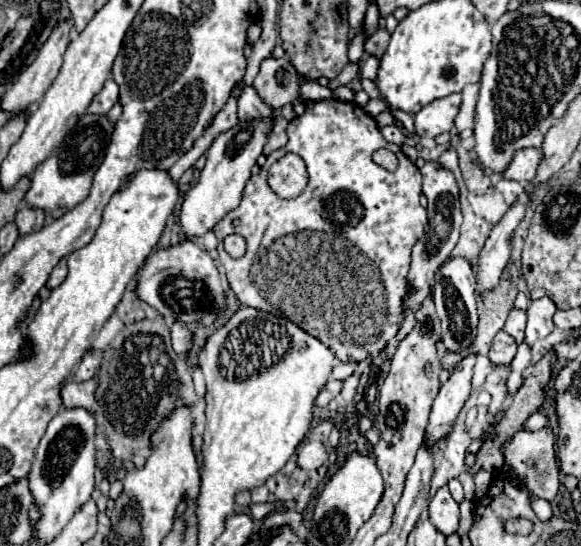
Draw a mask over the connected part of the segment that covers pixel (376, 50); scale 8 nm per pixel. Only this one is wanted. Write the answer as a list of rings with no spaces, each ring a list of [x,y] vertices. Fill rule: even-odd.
[[[377,28],[375,32],[373,32],[373,36],[365,42],[365,52],[367,54],[375,54],[377,58],[381,58],[383,56],[383,52],[385,52],[385,48],[387,48],[387,44],[389,44],[389,32],[387,32],[387,28]]]

